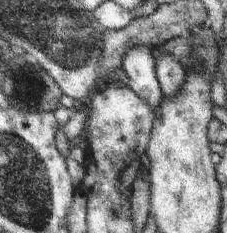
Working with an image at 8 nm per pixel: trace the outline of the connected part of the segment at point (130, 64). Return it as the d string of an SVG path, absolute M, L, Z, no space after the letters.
M129 45L126 53L122 55L121 65L130 87L144 103L154 111L158 103L162 101L162 92L159 88L153 58L150 55L150 46Z

